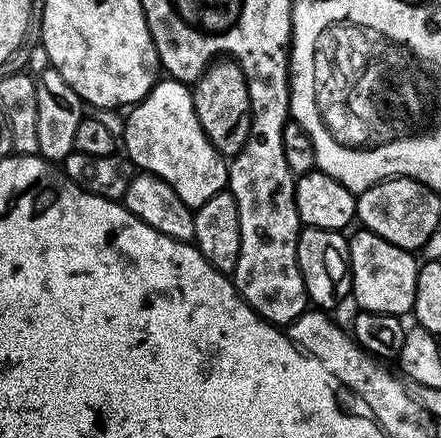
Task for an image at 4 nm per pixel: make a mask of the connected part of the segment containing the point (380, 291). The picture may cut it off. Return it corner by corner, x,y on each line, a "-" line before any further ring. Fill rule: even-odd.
360,228
359,234
350,238
351,247
351,292
353,301
359,304
360,310
368,313
394,313
407,315
415,308
415,292
417,291
417,275
420,262
415,261
416,254
410,249
402,249
377,235
373,231

